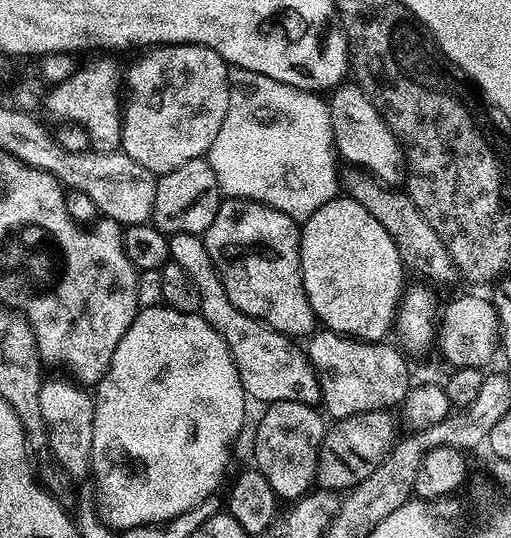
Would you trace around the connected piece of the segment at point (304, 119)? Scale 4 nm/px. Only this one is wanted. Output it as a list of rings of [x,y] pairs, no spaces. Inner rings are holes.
[[[230,67],[228,113],[224,113],[224,125],[220,125],[216,141],[212,141],[208,158],[223,196],[263,203],[292,217],[299,225],[312,217],[320,205],[328,205],[328,201],[340,195],[339,160],[334,150],[329,102],[321,94],[289,87],[280,81],[272,81],[272,77],[264,77],[248,69]]]

